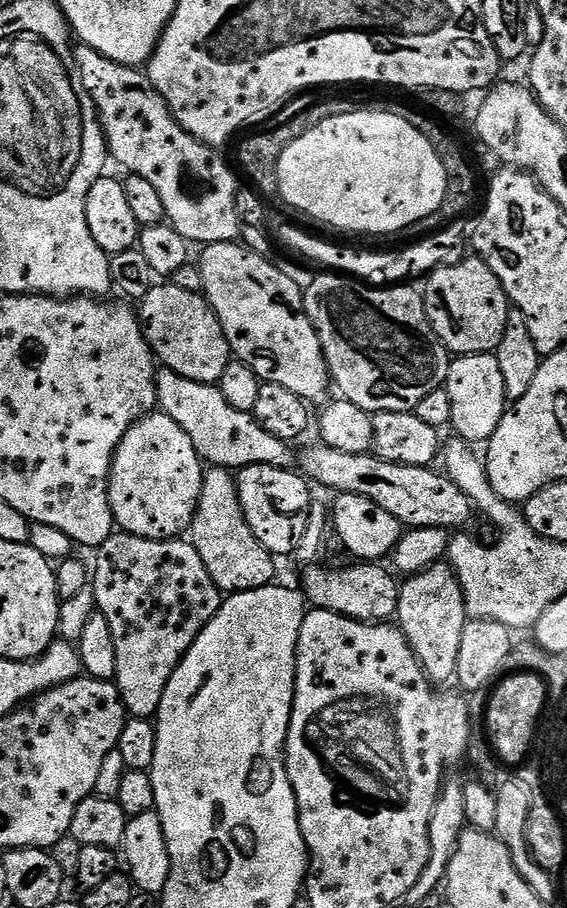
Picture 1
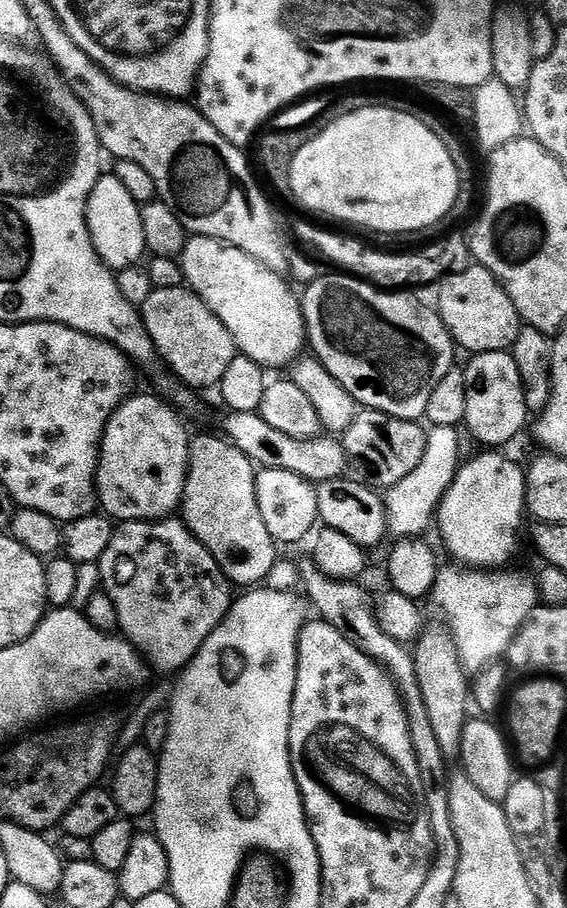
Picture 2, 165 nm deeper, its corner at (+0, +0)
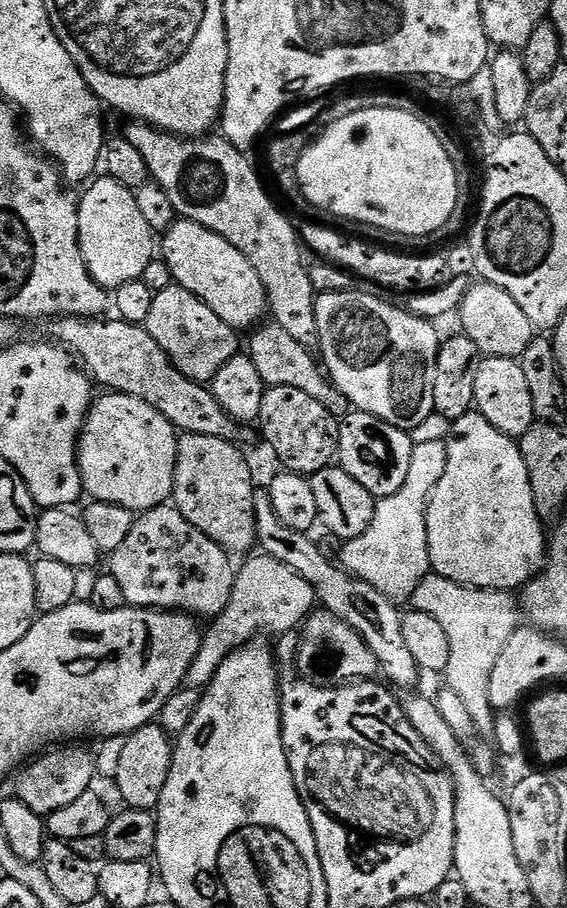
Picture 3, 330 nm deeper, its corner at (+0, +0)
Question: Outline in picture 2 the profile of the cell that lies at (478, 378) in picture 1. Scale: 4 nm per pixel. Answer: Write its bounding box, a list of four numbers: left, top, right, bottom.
[463,351,530,450]

